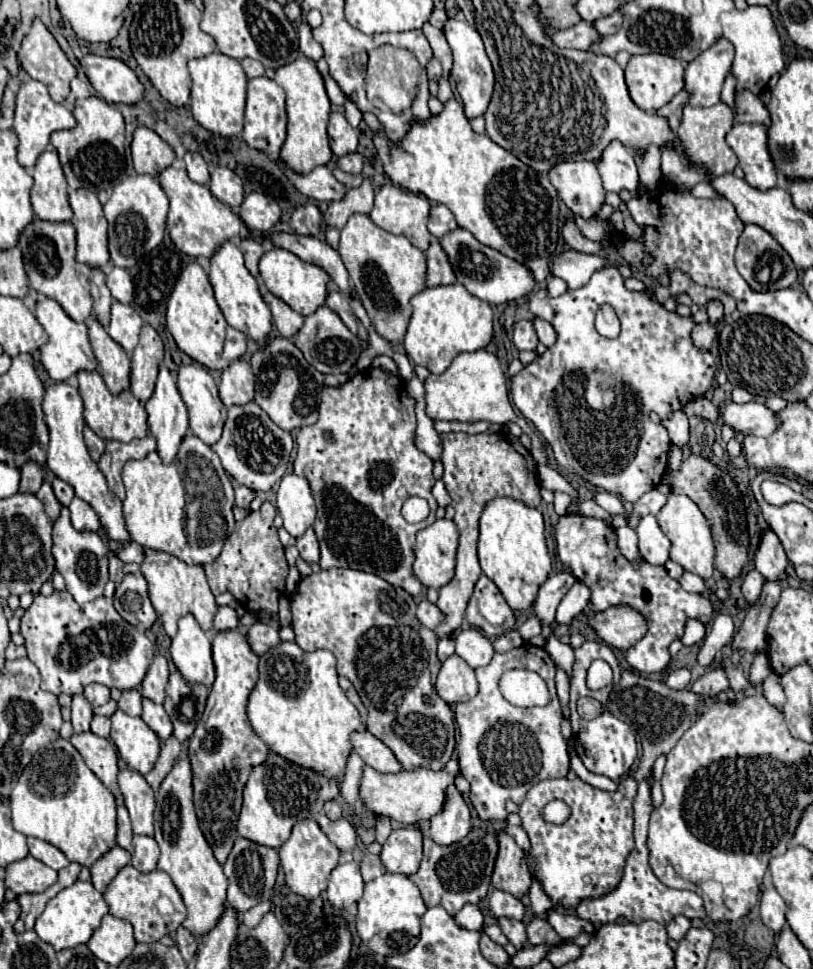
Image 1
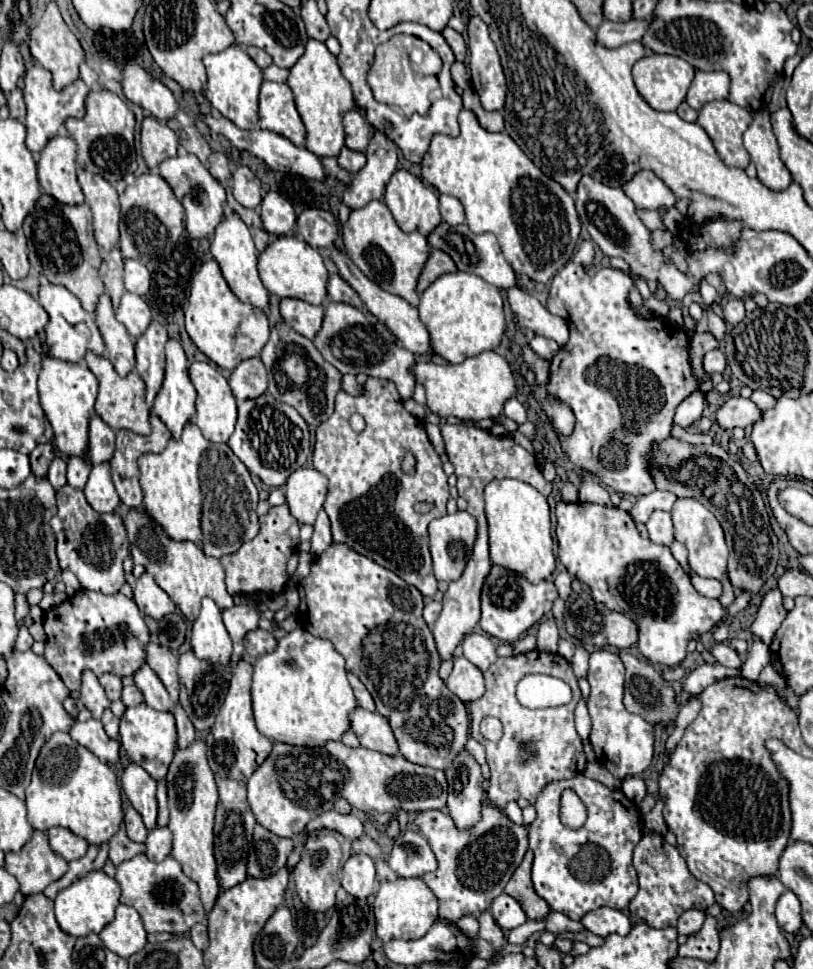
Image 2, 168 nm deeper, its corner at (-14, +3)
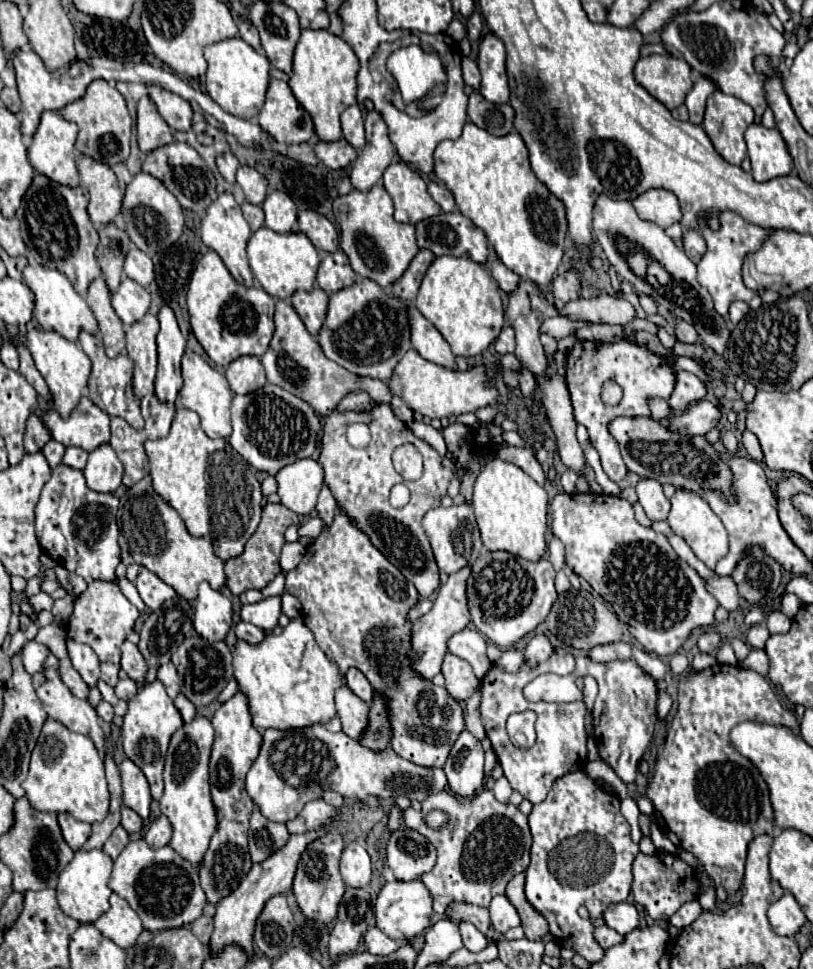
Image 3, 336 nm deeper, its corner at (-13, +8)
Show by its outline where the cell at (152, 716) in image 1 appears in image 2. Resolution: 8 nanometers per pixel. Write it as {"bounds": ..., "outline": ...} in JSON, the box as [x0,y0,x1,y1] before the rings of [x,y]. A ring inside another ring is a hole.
{"bounds":[134,664,174,712],"outline":[[[144,664],[136,674],[134,674],[134,682],[136,686],[142,690],[144,694],[144,702],[160,712],[174,712],[174,702],[170,698],[170,694],[166,692],[164,684],[160,682],[160,678]]]}

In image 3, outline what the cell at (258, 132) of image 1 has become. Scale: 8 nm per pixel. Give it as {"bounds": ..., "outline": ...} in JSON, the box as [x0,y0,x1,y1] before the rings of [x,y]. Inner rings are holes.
{"bounds":[259,79,315,145],"outline":[[[271,79],[265,105],[259,113],[259,125],[281,145],[297,145],[315,139],[309,113],[295,99],[289,85],[279,79]]]}

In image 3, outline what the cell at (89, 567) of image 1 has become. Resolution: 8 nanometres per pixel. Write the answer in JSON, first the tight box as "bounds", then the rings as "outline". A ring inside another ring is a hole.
{"bounds":[35,465,121,581],"outline":[[[57,465],[51,479],[41,489],[41,499],[35,505],[35,533],[41,549],[67,571],[91,581],[113,581],[115,567],[121,561],[117,545],[117,509],[119,501],[113,493],[97,493],[87,487],[79,469]]]}

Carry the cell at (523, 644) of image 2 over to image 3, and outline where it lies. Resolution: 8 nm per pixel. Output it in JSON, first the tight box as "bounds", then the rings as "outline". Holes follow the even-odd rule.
{"bounds":[493,649,523,673],"outline":[[[507,649],[507,651],[501,653],[501,657],[497,661],[493,661],[493,665],[501,667],[503,671],[509,671],[509,673],[519,671],[521,669],[521,663],[523,663],[523,655],[517,649]]]}

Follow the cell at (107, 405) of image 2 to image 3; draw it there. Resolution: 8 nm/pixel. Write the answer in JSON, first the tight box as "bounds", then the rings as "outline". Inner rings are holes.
{"bounds":[79,331,145,429],"outline":[[[81,331],[79,333],[79,343],[81,343],[83,351],[89,355],[89,359],[93,361],[93,371],[91,371],[91,377],[89,377],[89,399],[97,407],[105,409],[111,417],[123,417],[131,427],[141,429],[145,423],[143,423],[143,417],[141,417],[141,411],[139,411],[139,401],[135,399],[133,389],[131,389],[133,361],[125,353],[117,355],[115,359],[109,359],[105,355],[103,341],[101,341],[101,337],[97,333],[93,335],[93,333]]]}

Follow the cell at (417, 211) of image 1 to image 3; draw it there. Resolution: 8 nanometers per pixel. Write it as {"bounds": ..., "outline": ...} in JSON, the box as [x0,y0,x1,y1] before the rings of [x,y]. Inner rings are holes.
{"bounds":[383,163,441,225],"outline":[[[391,163],[383,173],[383,183],[395,203],[395,221],[415,225],[441,213],[439,205],[427,193],[423,177],[407,163]]]}

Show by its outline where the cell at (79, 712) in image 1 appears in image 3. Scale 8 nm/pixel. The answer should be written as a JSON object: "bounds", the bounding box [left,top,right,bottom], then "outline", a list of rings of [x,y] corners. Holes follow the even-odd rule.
{"bounds":[67,637,99,687],"outline":[[[69,637],[67,639],[67,653],[69,653],[73,667],[81,673],[83,681],[89,687],[95,687],[95,683],[99,679],[99,657],[95,655],[95,651],[89,645],[79,643]]]}

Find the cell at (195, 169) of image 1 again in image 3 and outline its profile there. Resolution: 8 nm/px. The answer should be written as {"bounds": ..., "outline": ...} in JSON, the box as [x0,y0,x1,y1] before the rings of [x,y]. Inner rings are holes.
{"bounds":[217,151,239,185],"outline":[[[227,151],[227,153],[217,157],[217,167],[219,167],[219,173],[223,175],[223,179],[227,183],[235,185],[235,171],[239,167],[239,161],[237,161],[237,157],[231,151]]]}

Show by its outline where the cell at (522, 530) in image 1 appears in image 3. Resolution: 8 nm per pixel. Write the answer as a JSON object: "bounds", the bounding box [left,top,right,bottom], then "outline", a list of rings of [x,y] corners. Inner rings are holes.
{"bounds":[471,457,547,561],"outline":[[[499,457],[489,461],[475,479],[471,507],[487,551],[509,551],[529,561],[537,561],[545,555],[547,491],[521,467]]]}

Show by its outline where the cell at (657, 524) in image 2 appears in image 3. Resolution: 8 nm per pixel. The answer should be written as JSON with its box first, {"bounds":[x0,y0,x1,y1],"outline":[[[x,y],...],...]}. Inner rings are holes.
{"bounds":[635,477,671,521],"outline":[[[641,477],[635,489],[637,489],[637,495],[639,495],[641,507],[645,509],[647,517],[651,521],[667,519],[667,513],[669,513],[671,505],[669,505],[669,499],[663,495],[663,485],[659,481]]]}

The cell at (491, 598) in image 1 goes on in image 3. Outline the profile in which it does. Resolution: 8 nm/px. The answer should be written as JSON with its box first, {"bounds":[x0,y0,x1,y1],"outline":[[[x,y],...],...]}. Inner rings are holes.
{"bounds":[467,551,555,649],"outline":[[[487,551],[471,565],[471,575],[467,579],[471,621],[499,649],[513,647],[541,625],[551,611],[555,597],[555,569],[545,557],[539,561],[527,561],[507,551]]]}

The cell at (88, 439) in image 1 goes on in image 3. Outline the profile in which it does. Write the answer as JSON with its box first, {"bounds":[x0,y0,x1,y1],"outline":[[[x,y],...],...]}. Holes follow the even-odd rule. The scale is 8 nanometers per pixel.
{"bounds":[43,397,109,451],"outline":[[[87,397],[79,399],[69,417],[61,417],[57,409],[47,409],[43,425],[51,439],[63,445],[77,445],[85,451],[93,451],[109,441],[109,415]]]}

